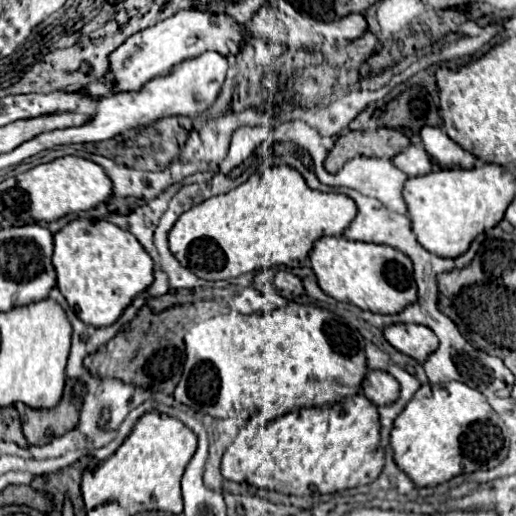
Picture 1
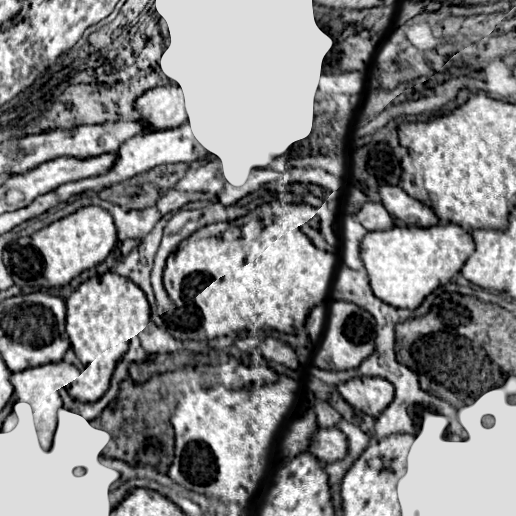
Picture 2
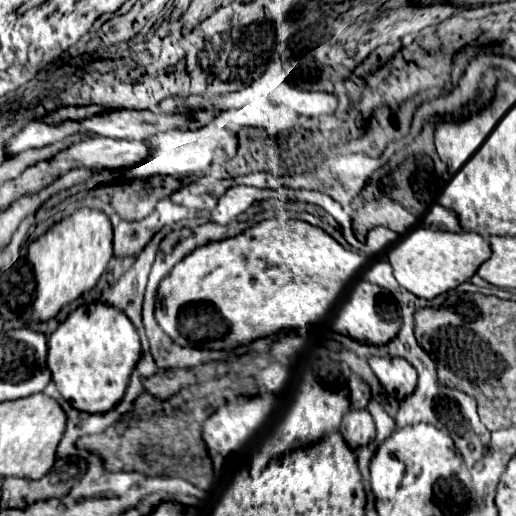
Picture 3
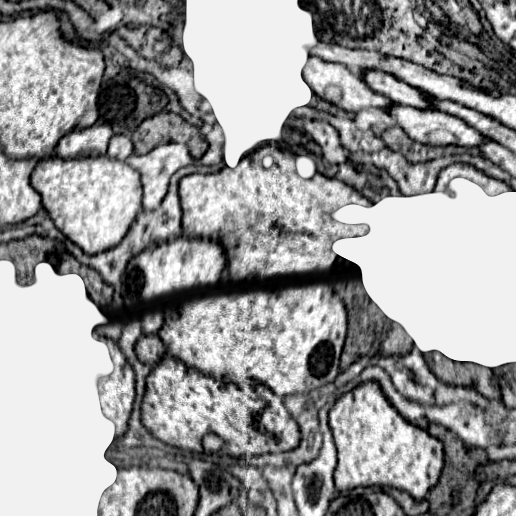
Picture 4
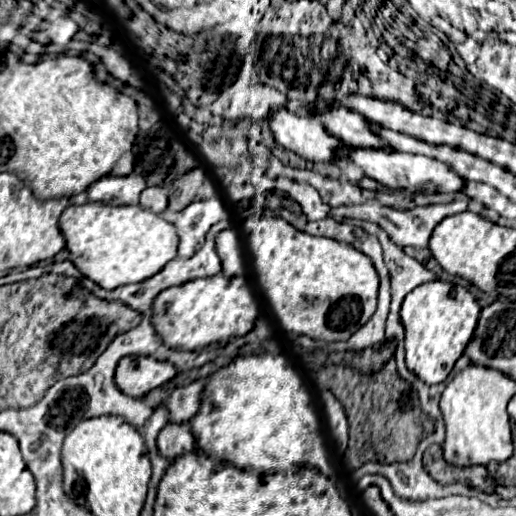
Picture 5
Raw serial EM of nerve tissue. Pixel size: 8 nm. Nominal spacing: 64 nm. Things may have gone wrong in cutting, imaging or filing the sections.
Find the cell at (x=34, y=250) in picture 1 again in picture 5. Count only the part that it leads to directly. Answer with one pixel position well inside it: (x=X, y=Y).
(x=513, y=336)

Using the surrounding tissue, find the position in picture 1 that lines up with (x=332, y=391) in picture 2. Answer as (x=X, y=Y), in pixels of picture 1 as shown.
(x=373, y=331)

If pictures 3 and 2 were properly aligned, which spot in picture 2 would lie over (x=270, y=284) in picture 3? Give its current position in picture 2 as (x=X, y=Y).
(x=233, y=284)

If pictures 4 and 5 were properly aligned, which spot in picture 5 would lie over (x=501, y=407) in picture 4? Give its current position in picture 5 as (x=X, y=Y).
(x=489, y=500)

